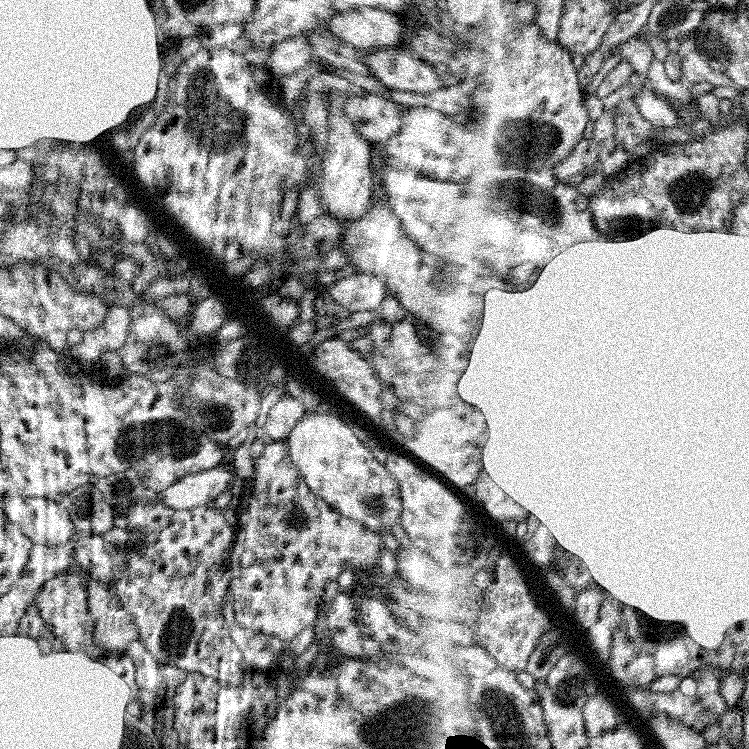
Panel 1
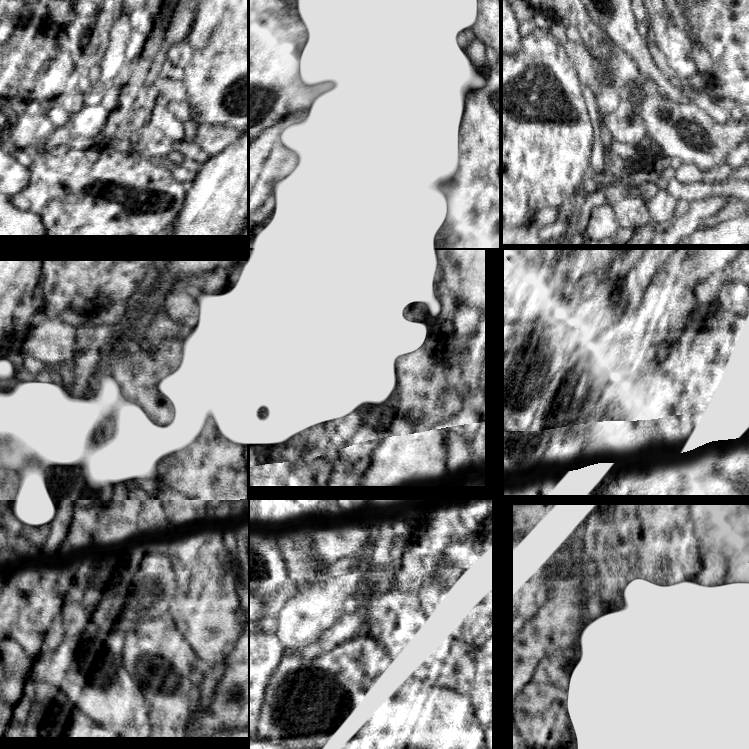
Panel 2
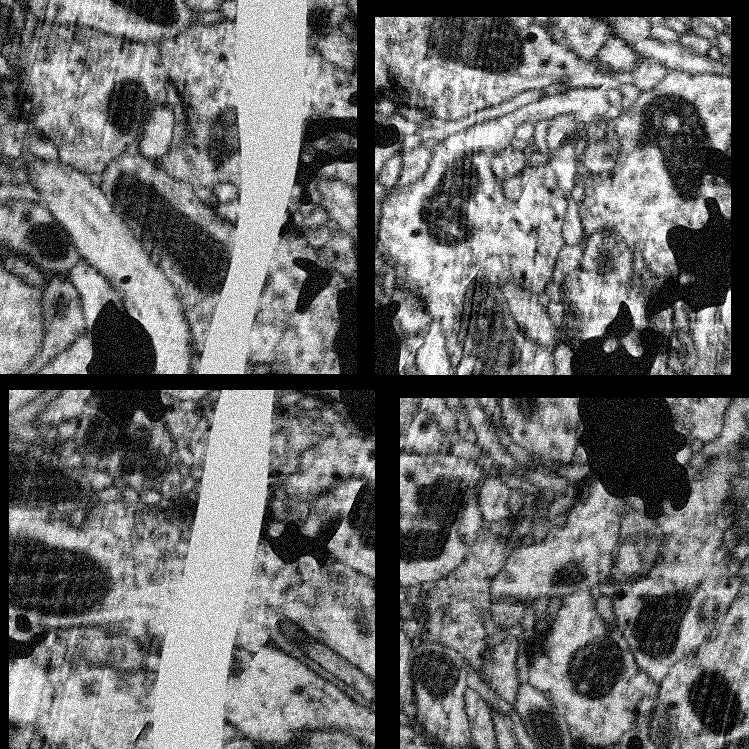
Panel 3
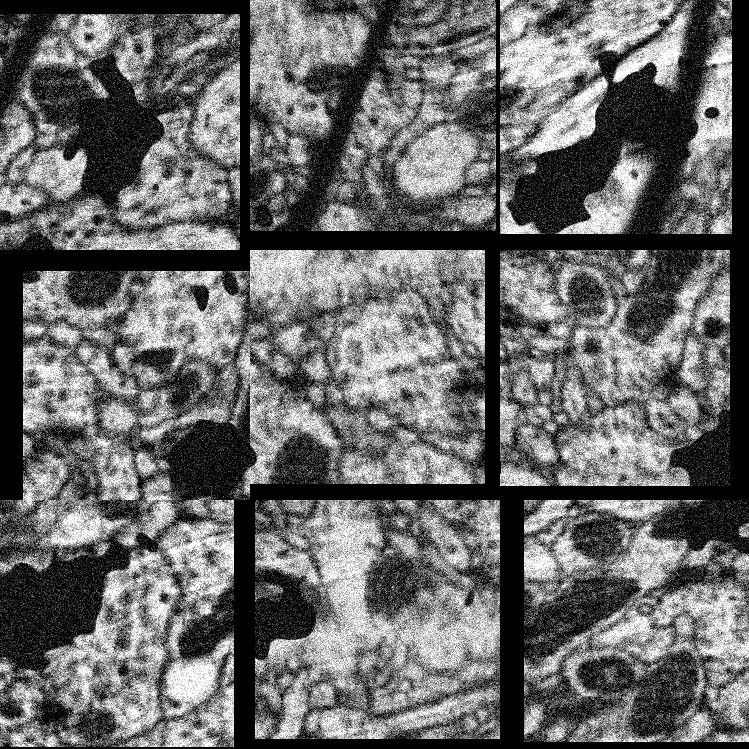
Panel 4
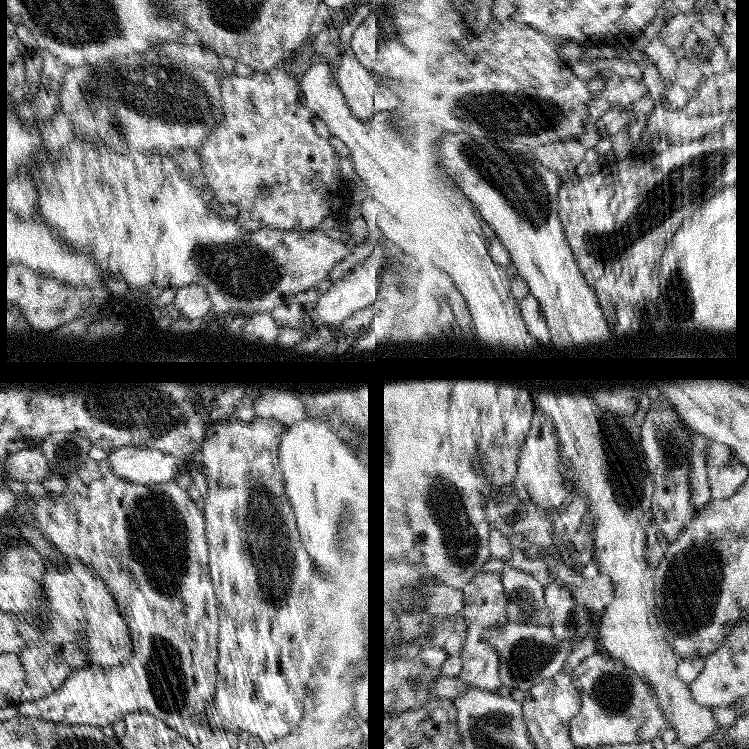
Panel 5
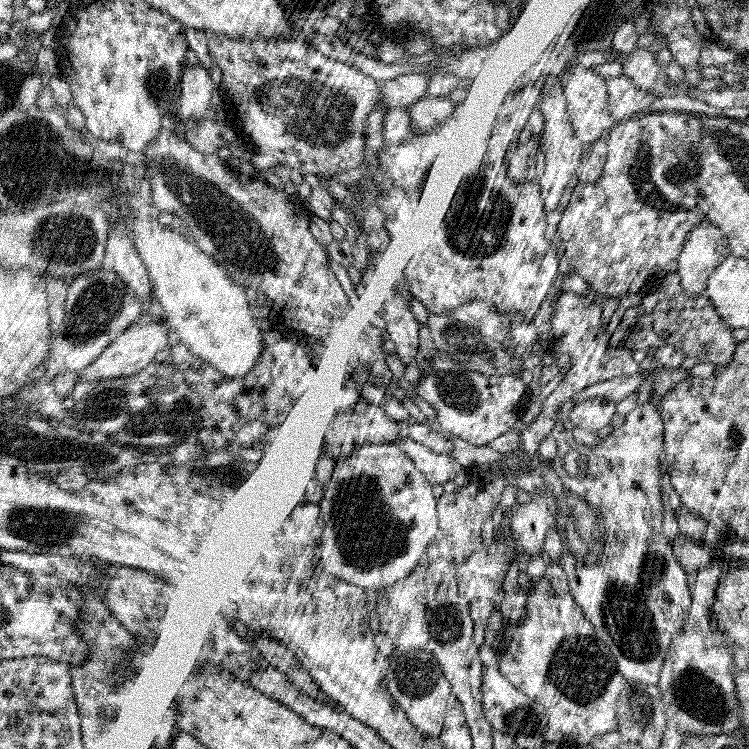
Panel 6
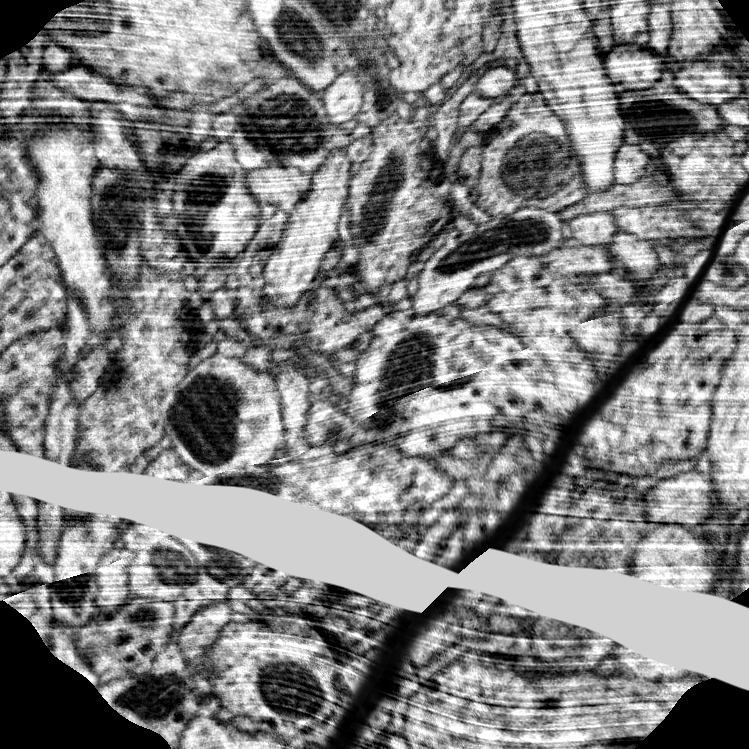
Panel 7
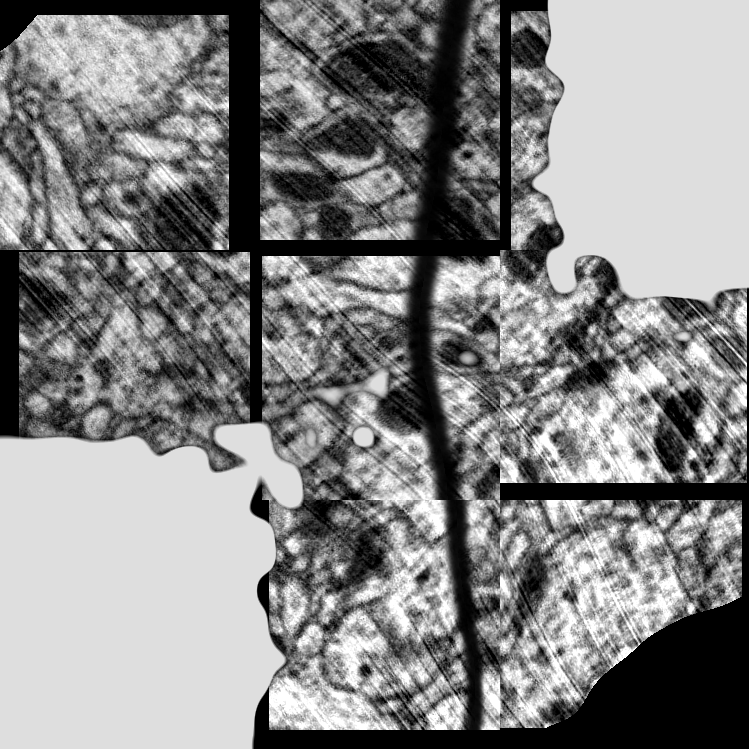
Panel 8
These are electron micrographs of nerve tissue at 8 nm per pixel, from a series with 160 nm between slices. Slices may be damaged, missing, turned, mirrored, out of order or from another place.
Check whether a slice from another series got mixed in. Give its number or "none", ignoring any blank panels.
none

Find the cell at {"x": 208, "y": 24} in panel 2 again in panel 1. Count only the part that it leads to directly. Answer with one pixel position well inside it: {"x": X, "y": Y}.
{"x": 550, "y": 8}

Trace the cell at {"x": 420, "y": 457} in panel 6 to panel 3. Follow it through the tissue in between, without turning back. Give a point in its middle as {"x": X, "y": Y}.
{"x": 495, "y": 496}

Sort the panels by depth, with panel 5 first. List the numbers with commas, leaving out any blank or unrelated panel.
5, 1, 2, 4, 8, 7, 6, 3

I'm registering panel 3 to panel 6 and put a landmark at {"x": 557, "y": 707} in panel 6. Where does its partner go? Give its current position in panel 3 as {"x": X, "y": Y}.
{"x": 572, "y": 712}

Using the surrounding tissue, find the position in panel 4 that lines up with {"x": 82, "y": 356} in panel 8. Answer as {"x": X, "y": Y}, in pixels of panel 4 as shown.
{"x": 326, "y": 585}

